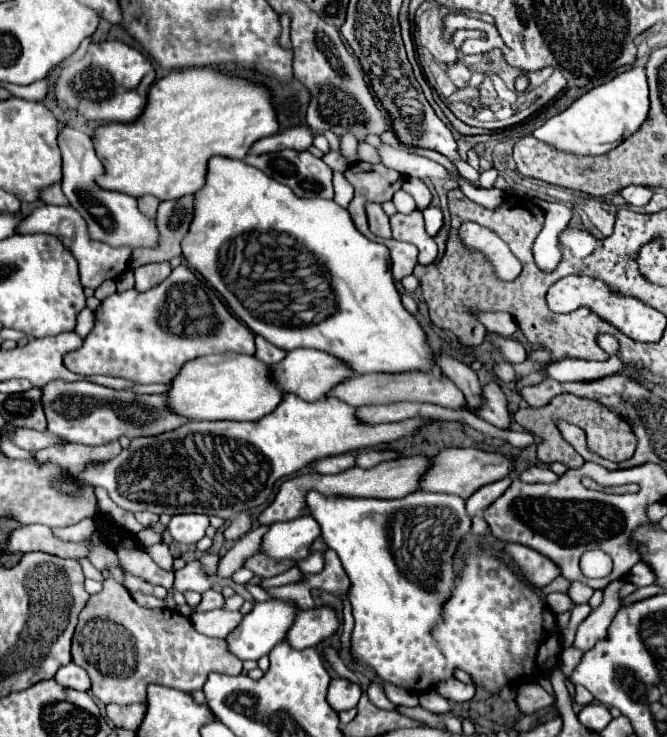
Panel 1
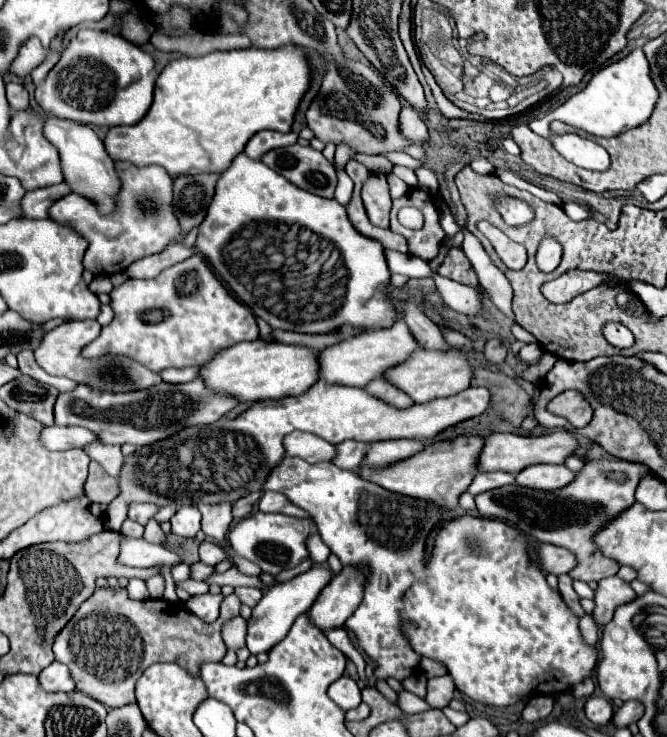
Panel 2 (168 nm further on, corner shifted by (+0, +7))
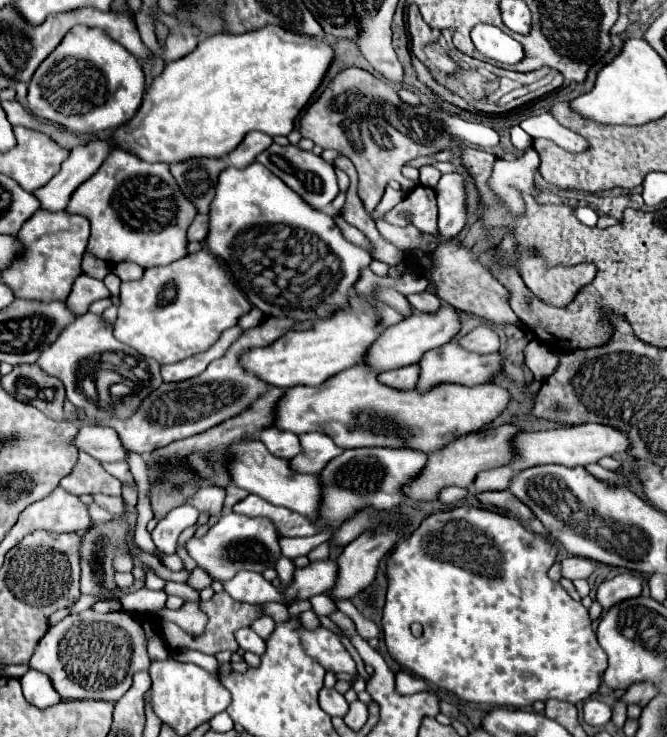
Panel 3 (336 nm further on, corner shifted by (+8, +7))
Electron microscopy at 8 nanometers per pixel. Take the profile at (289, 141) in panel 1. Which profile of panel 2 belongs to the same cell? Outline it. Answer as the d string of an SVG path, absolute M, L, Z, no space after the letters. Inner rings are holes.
M262 130L250 138L244 154L252 160L260 160L268 150L274 150L280 146L290 146L296 140L298 140L298 134L294 134L294 132L282 134L282 132L274 132L274 130Z

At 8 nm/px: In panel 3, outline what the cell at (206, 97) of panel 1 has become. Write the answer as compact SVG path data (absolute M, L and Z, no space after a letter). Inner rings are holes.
M278 26L238 36L210 36L188 56L166 64L164 72L154 78L152 86L144 94L138 114L114 132L114 142L120 150L132 152L144 162L176 164L176 160L188 160L188 156L224 158L224 154L232 152L252 130L266 132L268 136L288 136L294 128L294 118L322 82L332 56L332 48L320 38L300 36L280 30Z

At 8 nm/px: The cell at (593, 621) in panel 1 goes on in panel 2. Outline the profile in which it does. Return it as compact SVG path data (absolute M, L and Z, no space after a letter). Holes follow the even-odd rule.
M610 576L598 582L598 590L596 590L596 610L594 616L600 624L608 624L612 620L612 614L618 606L628 604L636 598L636 592L630 588L630 584L626 584L624 580L620 580L618 576Z

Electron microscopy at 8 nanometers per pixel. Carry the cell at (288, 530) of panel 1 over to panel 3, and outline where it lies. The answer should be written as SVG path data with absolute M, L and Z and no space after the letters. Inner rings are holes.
M236 512L222 514L214 526L206 532L204 538L190 538L186 542L188 554L198 562L200 568L204 568L214 580L228 580L240 570L252 570L252 572L264 572L266 568L274 568L276 560L282 556L280 552L280 534L276 532L276 526L268 518L250 518L240 516Z

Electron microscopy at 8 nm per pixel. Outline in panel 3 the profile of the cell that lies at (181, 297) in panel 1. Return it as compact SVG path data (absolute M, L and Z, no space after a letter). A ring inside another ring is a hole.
M200 250L196 254L188 254L188 256L172 262L168 266L146 268L142 280L122 282L118 318L114 322L114 336L116 336L116 340L132 346L144 358L154 358L160 366L176 364L180 360L186 360L188 356L208 350L220 338L220 334L224 330L236 326L238 320L250 312L250 308L252 308L252 304L236 288L226 266L222 266L222 262L208 250Z

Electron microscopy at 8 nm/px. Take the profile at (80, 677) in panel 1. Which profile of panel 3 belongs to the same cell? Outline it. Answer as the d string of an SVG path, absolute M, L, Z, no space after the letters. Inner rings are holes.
M30 668L20 680L26 700L36 704L38 708L46 708L60 702L60 694L52 688L52 680L48 680L44 672L36 672L34 668Z

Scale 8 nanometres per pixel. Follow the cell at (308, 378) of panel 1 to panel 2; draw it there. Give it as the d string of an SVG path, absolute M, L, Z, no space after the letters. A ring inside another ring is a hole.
M398 318L390 328L382 330L370 330L360 336L354 336L352 340L344 340L332 348L320 350L320 378L334 382L334 384L344 384L344 386L358 386L364 388L368 382L374 378L384 376L386 370L406 362L412 352L418 348L416 338L412 336L410 328L402 318Z

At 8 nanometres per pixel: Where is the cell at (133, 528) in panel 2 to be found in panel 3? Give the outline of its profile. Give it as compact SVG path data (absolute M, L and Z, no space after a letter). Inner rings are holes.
M91 503L87 506L93 522L103 523L113 519L113 516L108 511L104 510L96 503Z

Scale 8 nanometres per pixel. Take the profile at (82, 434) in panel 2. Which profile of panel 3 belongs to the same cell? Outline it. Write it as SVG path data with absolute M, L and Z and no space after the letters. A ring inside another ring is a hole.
M82 426L78 430L78 436L72 438L72 444L100 462L126 460L126 450L122 448L118 434L112 432L112 428Z

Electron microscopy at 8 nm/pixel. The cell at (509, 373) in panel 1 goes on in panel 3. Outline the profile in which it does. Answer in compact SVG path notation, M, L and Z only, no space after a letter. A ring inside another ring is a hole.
M478 326L472 332L468 332L466 336L462 336L460 346L468 348L476 354L494 354L500 350L498 334L494 330L490 330L488 326Z

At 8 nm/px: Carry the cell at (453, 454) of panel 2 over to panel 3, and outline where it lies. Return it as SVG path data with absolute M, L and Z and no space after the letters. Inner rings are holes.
M512 424L488 428L482 432L472 432L468 436L460 436L452 444L446 444L444 448L440 448L440 452L428 454L428 464L424 466L424 472L420 472L420 476L416 476L416 480L412 484L404 484L404 496L408 496L408 500L412 500L412 502L438 502L440 500L438 494L442 488L448 488L448 486L468 488L474 482L478 472L504 466L504 464L508 464L508 460L514 458L510 438L516 432L518 432L518 428Z

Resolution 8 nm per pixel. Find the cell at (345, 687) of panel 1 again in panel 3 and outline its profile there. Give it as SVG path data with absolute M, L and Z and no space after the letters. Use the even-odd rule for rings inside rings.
M322 688L320 690L320 706L330 716L344 716L348 712L348 702L344 694L336 692L336 688Z

